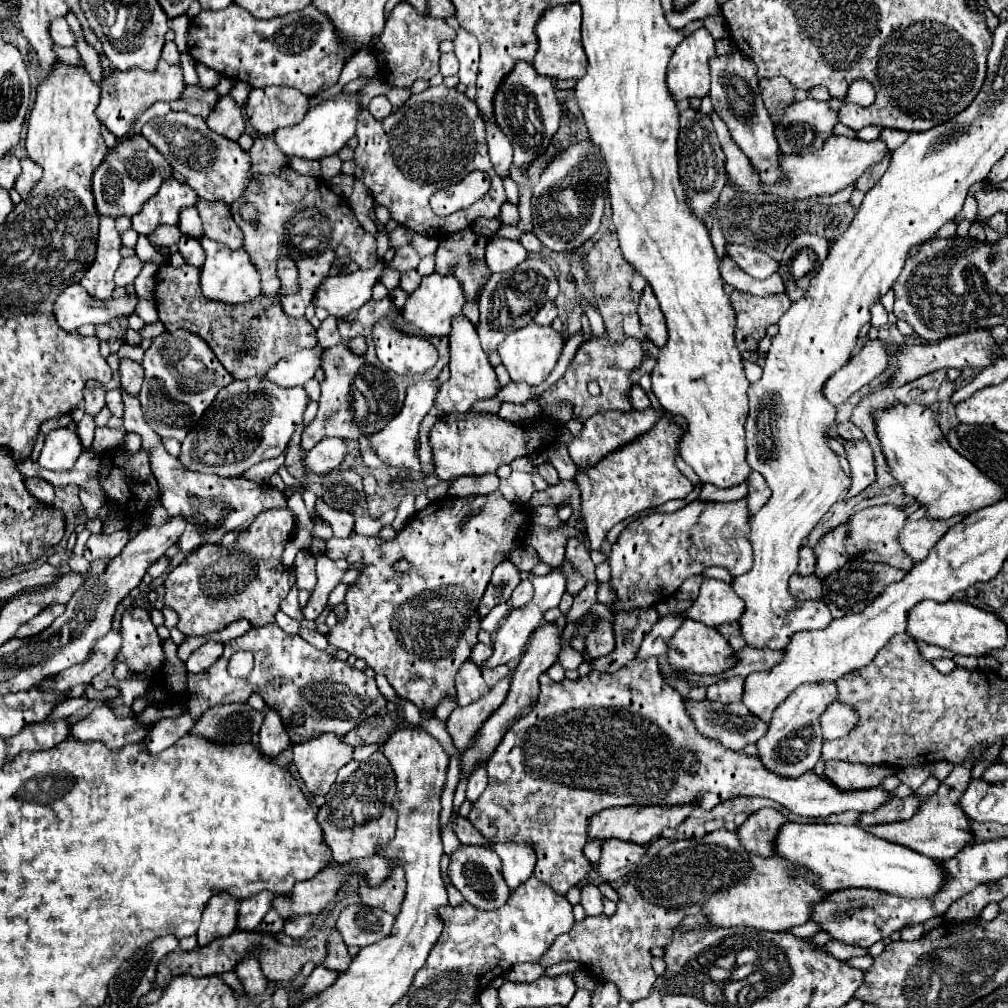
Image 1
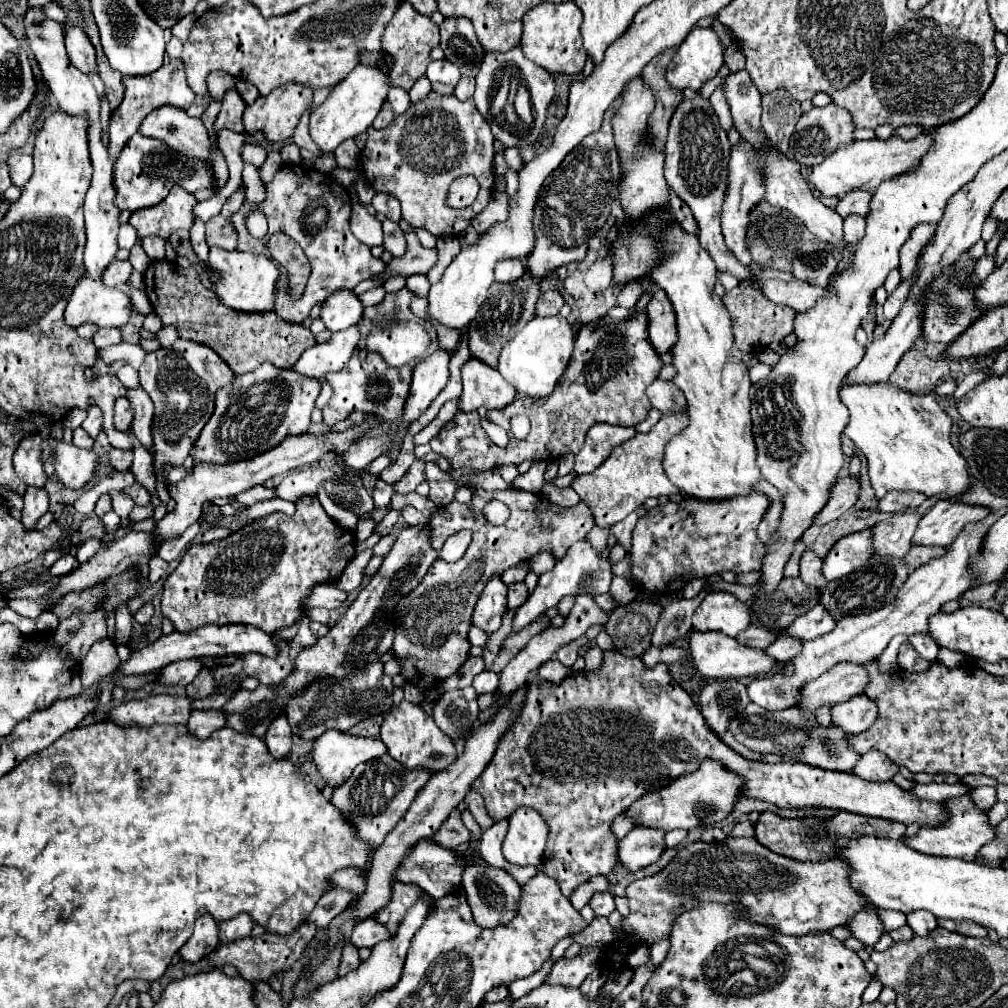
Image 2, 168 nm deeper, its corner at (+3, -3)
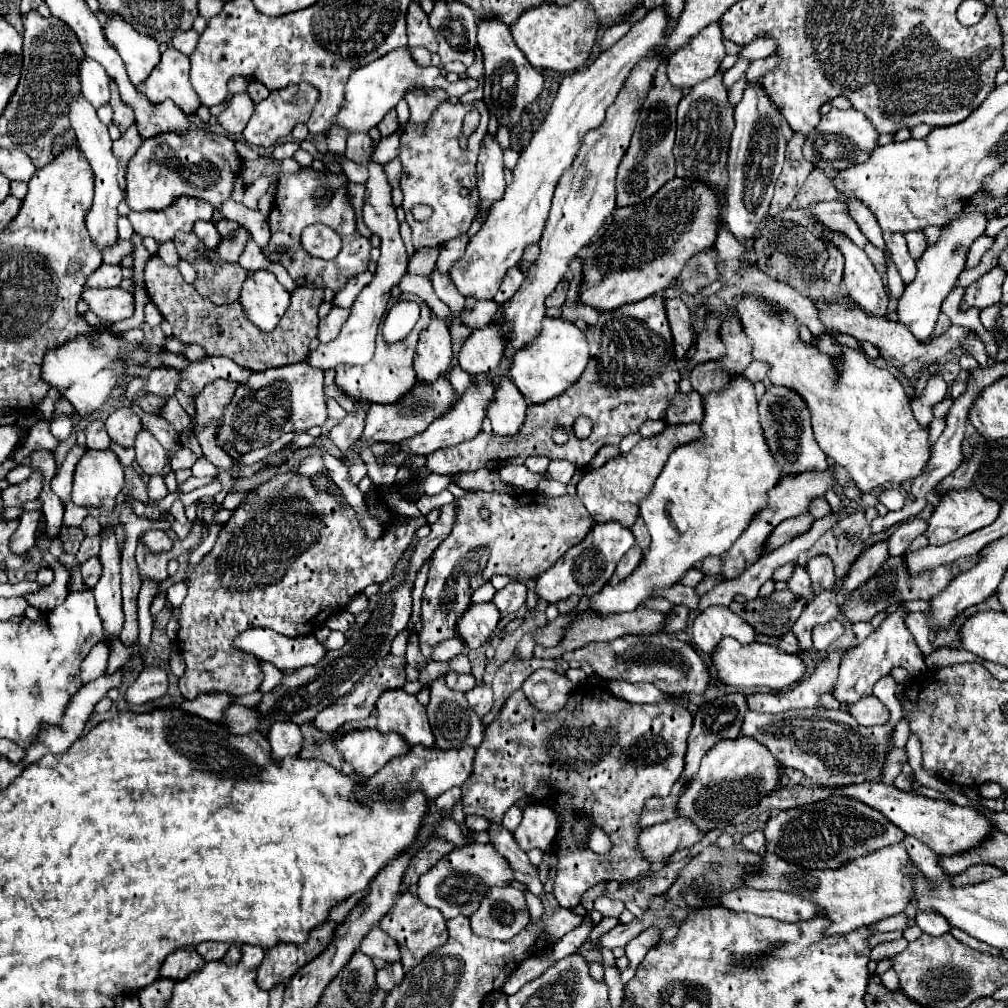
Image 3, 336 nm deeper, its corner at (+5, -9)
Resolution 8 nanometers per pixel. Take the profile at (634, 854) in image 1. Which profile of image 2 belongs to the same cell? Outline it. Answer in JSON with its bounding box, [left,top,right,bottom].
[617,829,665,873]

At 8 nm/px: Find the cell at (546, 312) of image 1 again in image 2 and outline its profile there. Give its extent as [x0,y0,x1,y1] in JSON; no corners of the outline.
[537,289,565,317]

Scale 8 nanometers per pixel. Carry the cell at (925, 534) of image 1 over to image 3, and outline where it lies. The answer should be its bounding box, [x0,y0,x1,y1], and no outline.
[925,489,1001,545]

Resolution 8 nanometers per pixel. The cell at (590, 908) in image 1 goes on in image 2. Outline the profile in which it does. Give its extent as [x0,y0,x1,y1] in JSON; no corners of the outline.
[589,891,615,915]

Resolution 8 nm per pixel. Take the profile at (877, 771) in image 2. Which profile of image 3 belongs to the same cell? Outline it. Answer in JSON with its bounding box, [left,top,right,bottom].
[883,747,907,785]

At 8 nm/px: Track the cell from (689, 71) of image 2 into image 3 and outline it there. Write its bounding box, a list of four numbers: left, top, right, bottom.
[667,23,725,89]

